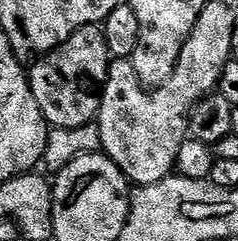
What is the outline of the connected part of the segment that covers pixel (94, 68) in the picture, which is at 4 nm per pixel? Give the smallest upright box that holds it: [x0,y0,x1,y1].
[29,25,112,129]

